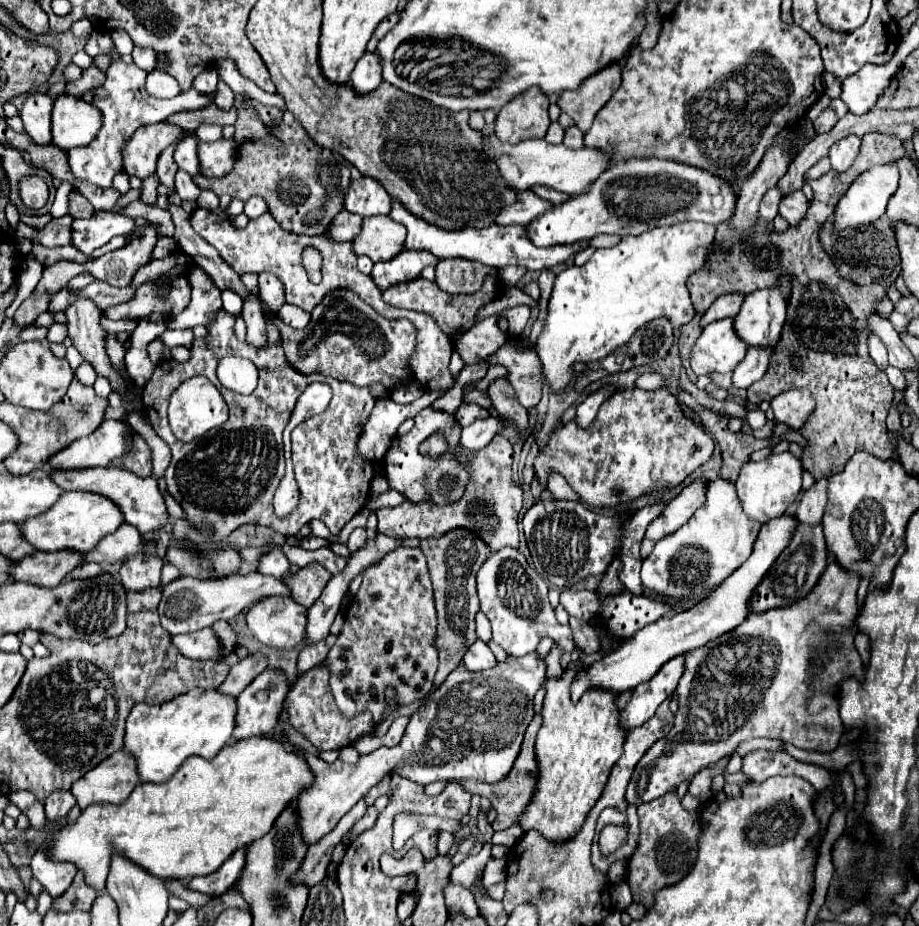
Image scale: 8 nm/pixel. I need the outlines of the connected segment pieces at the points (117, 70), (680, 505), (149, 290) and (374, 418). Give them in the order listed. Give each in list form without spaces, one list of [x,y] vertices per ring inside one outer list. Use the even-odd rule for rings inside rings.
[[[122,60],[110,64],[106,72],[106,82],[94,90],[92,98],[92,104],[102,110],[104,124],[98,136],[86,148],[74,148],[68,152],[68,162],[74,178],[92,182],[100,188],[110,188],[114,176],[122,170],[122,146],[124,142],[128,142],[128,138],[132,138],[134,130],[138,130],[144,124],[162,122],[176,112],[202,110],[202,106],[210,106],[214,102],[214,94],[198,94],[198,90],[180,92],[176,98],[170,100],[152,98],[148,96],[145,87],[147,75],[148,73],[136,64],[124,64]]]
[[[696,478],[692,484],[682,488],[682,492],[664,508],[664,512],[654,522],[650,522],[640,548],[642,558],[646,558],[652,552],[654,544],[660,538],[664,538],[670,532],[676,532],[680,526],[684,526],[692,518],[694,510],[704,506],[706,486],[708,486],[706,478]]]
[[[180,274],[170,284],[162,286],[158,282],[144,282],[136,288],[128,302],[110,306],[104,310],[108,320],[142,320],[146,314],[166,314],[168,318],[178,316],[190,304],[190,282],[186,274]]]
[[[426,390],[422,394],[422,398],[410,402],[410,404],[398,404],[392,400],[392,392],[386,392],[376,402],[376,406],[368,418],[368,424],[364,426],[364,432],[362,432],[360,442],[358,442],[358,452],[372,462],[382,460],[390,442],[396,436],[398,426],[404,420],[414,418],[422,408],[430,406],[440,394],[442,392]]]

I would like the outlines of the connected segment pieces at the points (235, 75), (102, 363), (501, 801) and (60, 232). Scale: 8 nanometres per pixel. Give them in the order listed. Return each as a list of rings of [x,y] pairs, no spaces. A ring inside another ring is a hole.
[[[218,60],[218,62],[216,62],[216,70],[218,70],[220,80],[226,82],[234,92],[238,92],[238,90],[240,90],[240,92],[246,92],[246,94],[250,94],[250,98],[254,98],[254,100],[258,100],[258,102],[262,102],[262,104],[278,106],[278,108],[284,110],[284,102],[282,102],[282,98],[280,98],[278,94],[266,94],[266,92],[260,90],[256,84],[252,84],[250,80],[246,80],[246,78],[238,72],[238,68],[236,68],[236,64],[234,64],[232,60]]]
[[[78,296],[76,302],[72,302],[66,310],[66,320],[68,320],[68,336],[72,338],[72,344],[76,350],[82,354],[86,362],[94,366],[94,370],[100,376],[106,376],[112,384],[112,390],[122,392],[124,382],[116,374],[116,370],[110,364],[110,358],[106,354],[106,336],[108,332],[102,328],[102,310],[98,304],[90,298]]]
[[[536,714],[532,718],[528,730],[526,730],[526,736],[524,736],[524,742],[522,742],[522,750],[520,750],[520,754],[516,758],[516,764],[510,770],[506,780],[496,782],[496,784],[482,784],[482,782],[474,782],[474,780],[464,780],[462,782],[472,794],[478,794],[480,798],[488,798],[492,802],[492,808],[496,810],[496,820],[492,822],[494,830],[506,830],[512,824],[516,824],[518,818],[522,816],[522,812],[526,810],[526,806],[534,798],[534,790],[536,790],[536,784],[538,784],[538,760],[534,758],[534,740],[536,740],[536,734],[538,734],[540,726],[542,726],[542,716]]]
[[[70,214],[50,220],[50,224],[46,224],[44,228],[32,228],[32,226],[26,226],[24,222],[18,222],[18,226],[14,230],[14,236],[16,238],[28,238],[32,242],[40,242],[48,248],[64,246],[64,244],[70,244],[72,222],[74,222],[74,218]]]

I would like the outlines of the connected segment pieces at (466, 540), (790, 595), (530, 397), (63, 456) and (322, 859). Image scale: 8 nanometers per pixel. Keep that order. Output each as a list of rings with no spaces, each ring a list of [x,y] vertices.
[[[448,530],[442,538],[422,538],[420,550],[424,552],[434,584],[434,600],[438,610],[438,634],[436,646],[438,652],[458,652],[458,662],[462,652],[468,650],[468,644],[476,642],[474,616],[480,610],[476,596],[476,572],[490,556],[490,546],[482,542],[470,530]]]
[[[804,522],[798,524],[792,542],[778,556],[774,566],[770,568],[766,582],[762,582],[758,586],[754,600],[750,602],[750,608],[756,610],[756,612],[764,612],[764,610],[770,610],[770,608],[790,606],[790,604],[798,602],[800,598],[804,598],[814,588],[814,584],[818,582],[826,564],[828,564],[828,548],[826,548],[826,542],[824,542],[822,524],[818,524],[818,526],[806,526]]]
[[[508,338],[498,352],[486,358],[490,366],[504,366],[508,368],[506,380],[514,386],[516,398],[524,408],[532,408],[542,398],[542,374],[538,374],[540,360],[532,348],[520,346],[516,338]]]
[[[104,420],[94,434],[74,440],[64,450],[56,452],[50,458],[52,468],[94,468],[94,466],[108,466],[114,458],[120,458],[128,452],[126,444],[132,426],[124,420]]]
[[[360,800],[360,802],[338,822],[338,826],[336,826],[330,834],[326,834],[326,838],[322,838],[318,844],[310,846],[310,850],[306,852],[306,858],[304,858],[300,870],[290,876],[290,882],[294,882],[294,884],[304,884],[304,886],[308,888],[308,886],[314,886],[314,882],[324,880],[324,876],[326,876],[326,866],[328,866],[330,860],[332,860],[332,850],[334,850],[334,846],[340,844],[342,838],[344,838],[344,834],[348,834],[350,828],[354,826],[354,822],[364,816],[366,808],[368,808],[368,804],[366,804],[364,800]]]

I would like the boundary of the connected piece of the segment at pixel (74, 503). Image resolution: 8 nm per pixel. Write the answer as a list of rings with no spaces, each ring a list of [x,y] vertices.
[[[76,490],[76,492],[66,492],[48,512],[28,518],[20,528],[22,536],[38,550],[56,552],[70,548],[86,554],[86,550],[92,550],[106,534],[112,534],[122,524],[124,524],[122,510],[118,510],[118,506],[110,502],[110,498],[102,498],[102,494]]]

